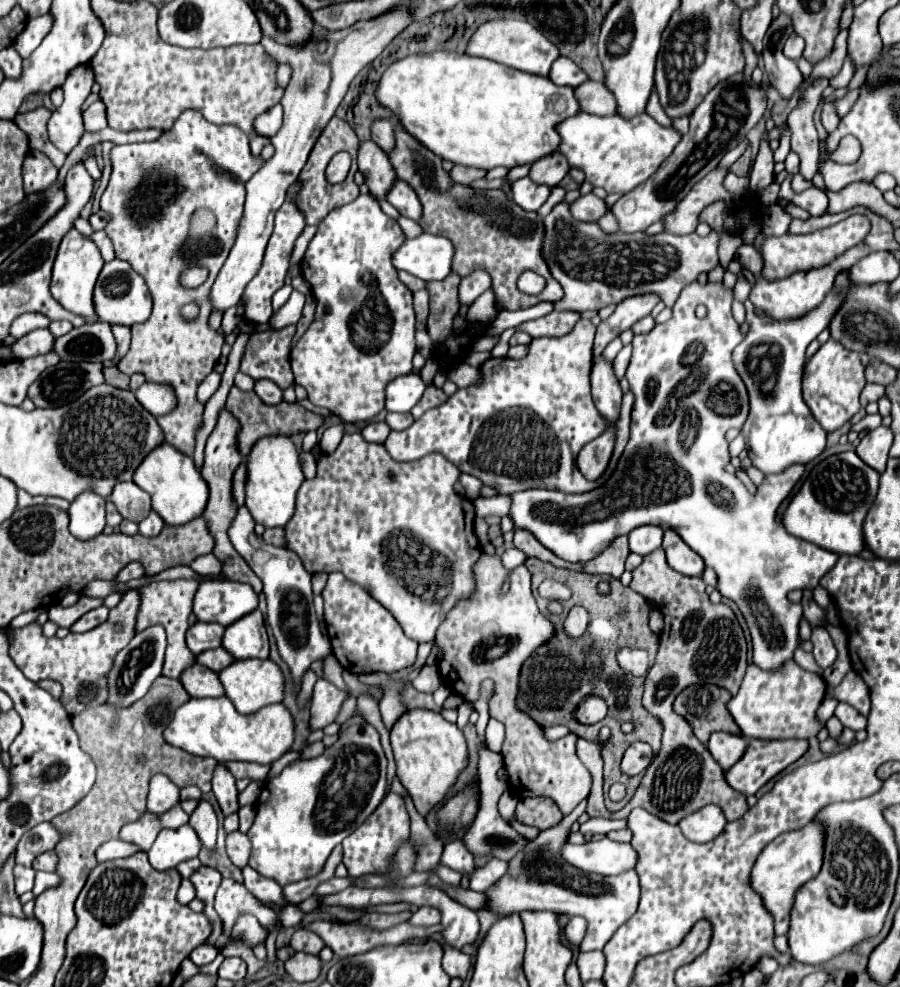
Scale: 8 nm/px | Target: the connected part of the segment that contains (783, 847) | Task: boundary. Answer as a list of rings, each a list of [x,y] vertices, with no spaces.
[[[810,822],[796,832],[780,834],[760,852],[750,872],[750,886],[762,898],[764,908],[774,916],[774,930],[778,936],[788,932],[788,908],[792,908],[792,894],[796,894],[796,888],[800,888],[800,884],[806,884],[820,872],[824,852],[822,832],[822,824]]]

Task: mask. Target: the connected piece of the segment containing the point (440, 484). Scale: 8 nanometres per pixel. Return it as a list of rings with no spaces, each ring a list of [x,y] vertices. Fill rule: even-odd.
[[[352,432],[352,434],[344,434],[342,442],[338,444],[338,448],[332,454],[316,454],[316,464],[318,464],[318,472],[312,480],[304,480],[304,484],[300,486],[298,494],[296,494],[296,510],[294,516],[290,518],[290,522],[284,526],[286,530],[286,548],[296,552],[304,564],[304,568],[310,574],[316,572],[342,572],[348,580],[358,582],[362,588],[366,588],[370,592],[372,598],[376,598],[386,610],[392,612],[392,616],[398,620],[398,624],[402,626],[404,634],[412,640],[418,642],[430,642],[434,640],[434,634],[438,630],[438,626],[442,624],[442,620],[446,618],[446,614],[450,612],[450,608],[456,604],[458,598],[468,598],[474,590],[474,580],[472,580],[472,564],[480,558],[482,550],[480,544],[472,532],[472,524],[474,524],[474,516],[476,516],[476,508],[474,502],[466,496],[456,494],[454,484],[460,478],[460,470],[444,460],[440,454],[428,454],[416,462],[394,462],[386,448],[382,444],[372,444],[366,442],[362,438],[360,432]]]

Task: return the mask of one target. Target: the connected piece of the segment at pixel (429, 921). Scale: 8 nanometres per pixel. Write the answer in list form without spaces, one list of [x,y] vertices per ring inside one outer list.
[[[422,906],[418,908],[412,918],[410,918],[410,924],[416,924],[416,926],[434,926],[440,922],[440,910],[434,908],[434,906]]]

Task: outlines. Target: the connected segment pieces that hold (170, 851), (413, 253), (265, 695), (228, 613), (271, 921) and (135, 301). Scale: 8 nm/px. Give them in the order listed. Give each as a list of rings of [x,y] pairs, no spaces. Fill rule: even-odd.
[[[182,826],[176,830],[162,830],[148,850],[148,860],[154,870],[170,870],[176,868],[180,862],[198,856],[202,844],[192,830],[192,826]]]
[[[432,234],[408,238],[392,254],[392,266],[424,282],[444,280],[452,270],[452,242]]]
[[[246,658],[246,660],[236,660],[224,670],[218,672],[218,678],[224,686],[224,694],[230,698],[234,708],[240,714],[252,714],[268,704],[282,702],[284,696],[284,676],[280,668],[272,660],[260,660],[260,658]]]
[[[232,580],[200,582],[192,602],[192,612],[200,622],[216,622],[222,626],[230,626],[254,608],[258,608],[258,596],[252,586]]]
[[[220,882],[216,896],[214,896],[214,910],[222,918],[226,932],[232,930],[236,918],[244,912],[256,916],[260,926],[264,926],[268,932],[272,932],[278,924],[274,910],[264,906],[258,898],[254,898],[244,888],[244,884],[238,884],[238,882]]]
[[[114,258],[112,262],[104,264],[104,268],[98,276],[98,282],[94,286],[94,308],[96,308],[96,314],[102,322],[132,326],[136,322],[148,320],[148,312],[152,310],[152,302],[150,302],[150,294],[146,292],[144,280],[130,268],[128,262]]]

